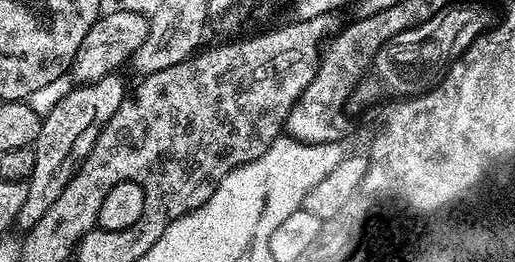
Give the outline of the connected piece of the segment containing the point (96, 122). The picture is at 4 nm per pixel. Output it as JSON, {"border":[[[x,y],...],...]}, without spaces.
{"border":[[[121,75],[102,76],[99,80],[79,83],[69,94],[61,98],[52,110],[42,116],[42,129],[38,141],[33,145],[35,150],[35,168],[28,179],[28,198],[18,215],[17,227],[23,230],[33,228],[40,218],[60,198],[64,186],[74,176],[74,171],[82,165],[82,160],[92,150],[96,138],[104,126],[116,114],[122,100],[128,95],[128,88],[122,85]]]}

